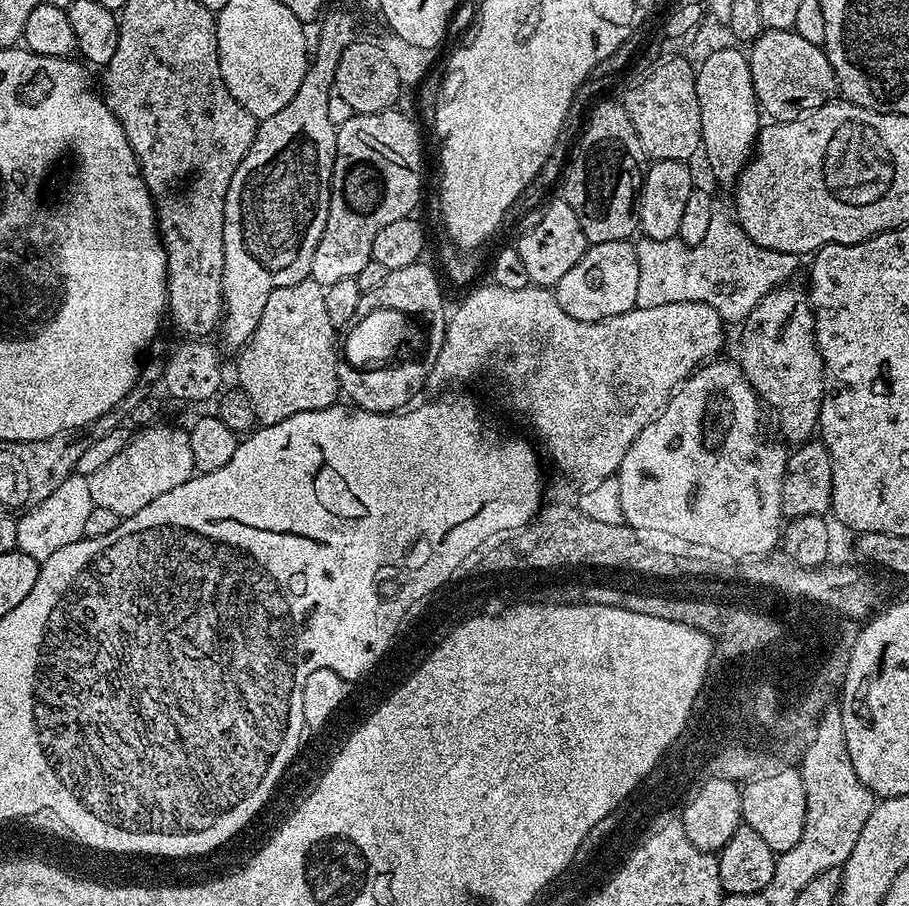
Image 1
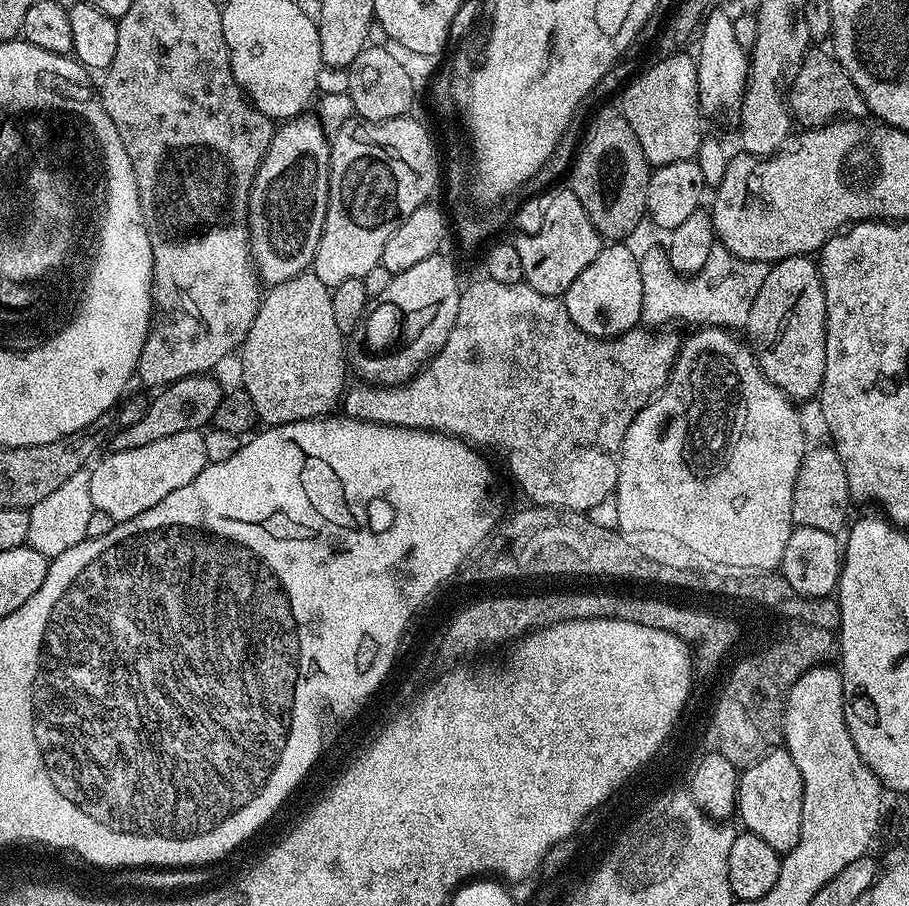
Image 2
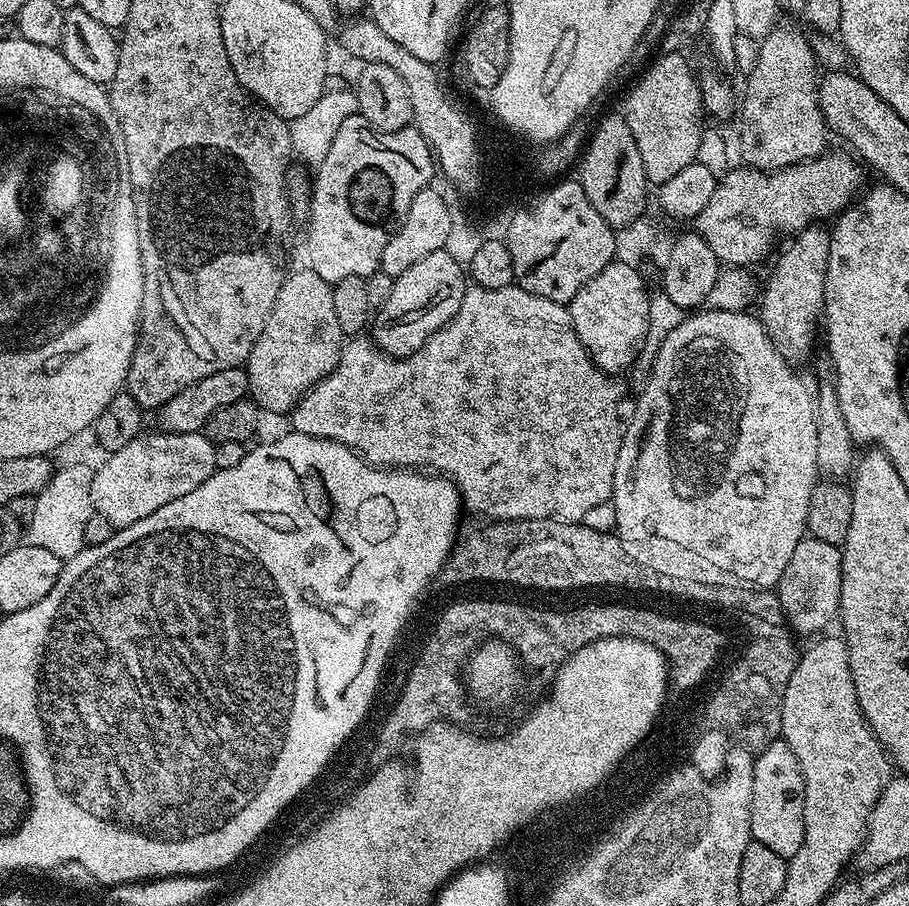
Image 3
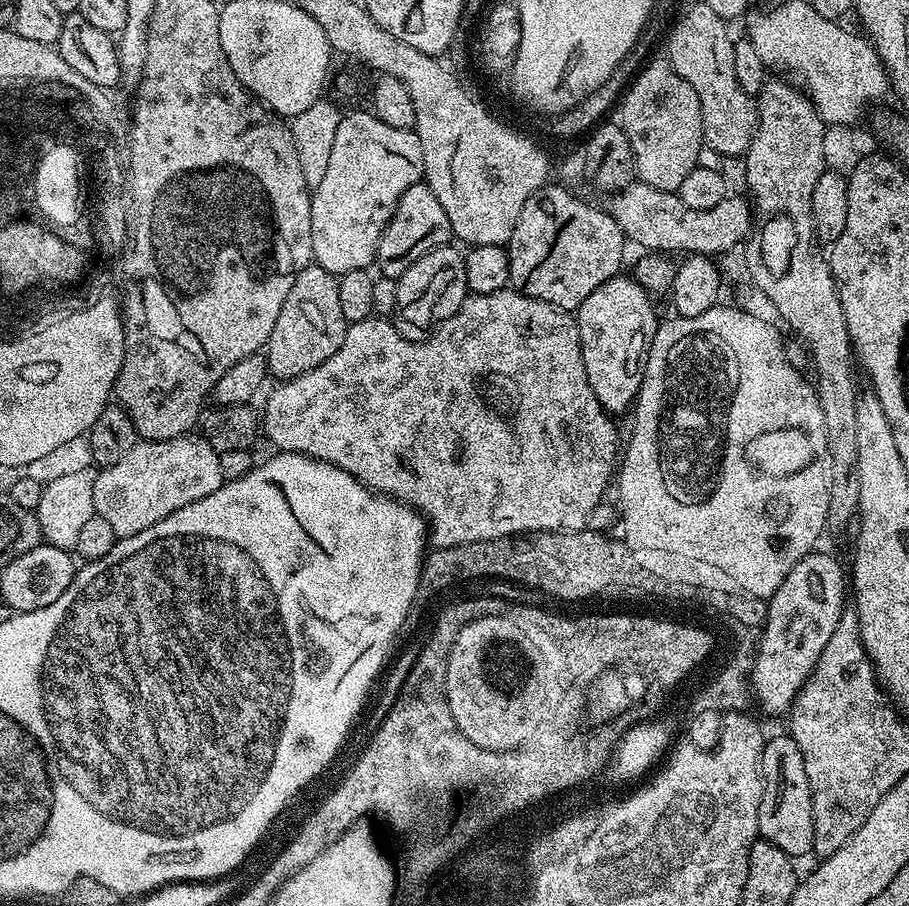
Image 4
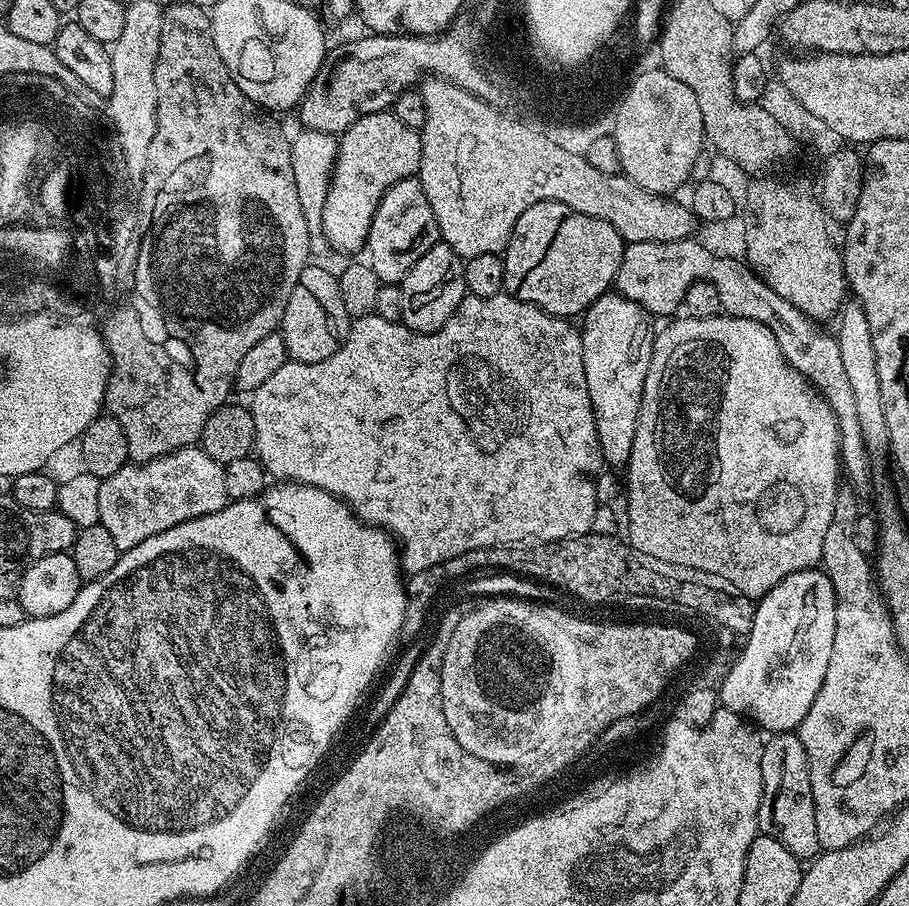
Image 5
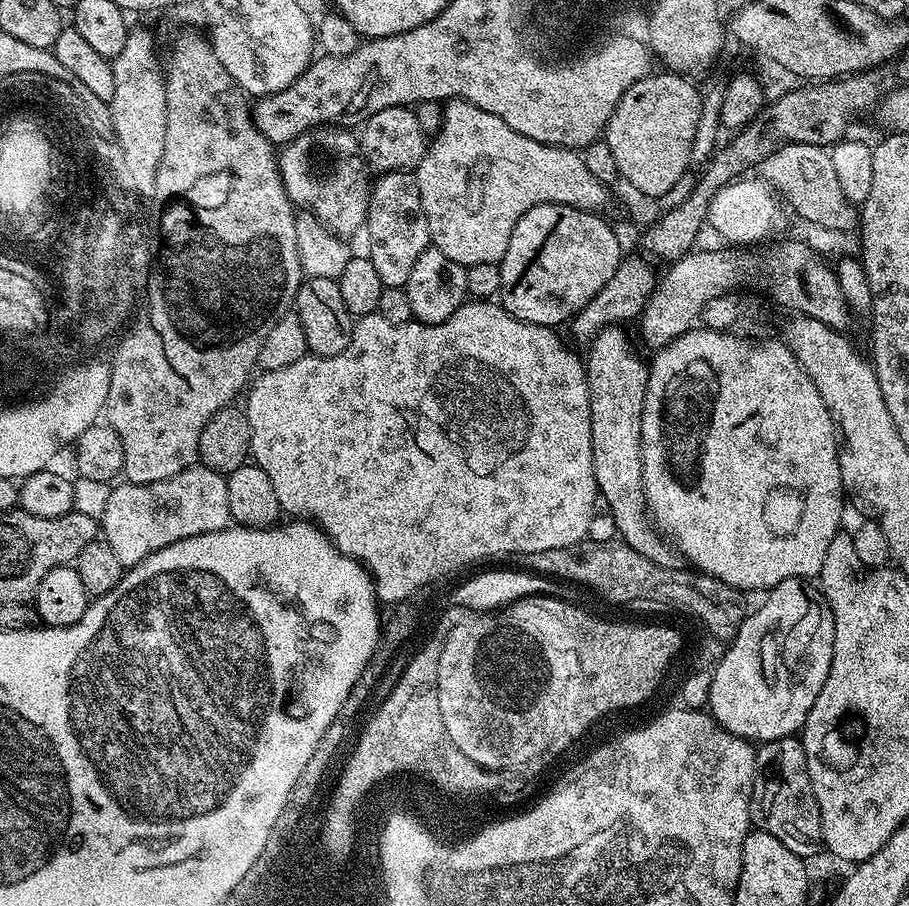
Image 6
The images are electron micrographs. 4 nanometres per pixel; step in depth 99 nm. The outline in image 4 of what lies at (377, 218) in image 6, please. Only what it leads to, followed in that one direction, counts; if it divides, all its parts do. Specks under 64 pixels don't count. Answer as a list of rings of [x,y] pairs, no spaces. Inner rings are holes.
[[[423,182],[410,186],[402,198],[398,198],[394,214],[378,242],[378,250],[374,261],[379,275],[399,280],[422,254],[430,254],[430,250],[445,247],[453,239],[450,218],[446,218],[446,210],[442,210],[442,202],[434,198],[434,190]]]

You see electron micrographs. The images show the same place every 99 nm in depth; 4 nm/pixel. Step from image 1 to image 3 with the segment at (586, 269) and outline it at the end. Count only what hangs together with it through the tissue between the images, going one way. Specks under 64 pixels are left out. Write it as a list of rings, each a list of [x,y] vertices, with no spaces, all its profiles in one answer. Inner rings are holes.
[[[610,263],[594,274],[566,306],[572,329],[578,334],[588,357],[609,374],[624,374],[633,367],[647,333],[650,289],[644,285],[640,270],[637,265]]]

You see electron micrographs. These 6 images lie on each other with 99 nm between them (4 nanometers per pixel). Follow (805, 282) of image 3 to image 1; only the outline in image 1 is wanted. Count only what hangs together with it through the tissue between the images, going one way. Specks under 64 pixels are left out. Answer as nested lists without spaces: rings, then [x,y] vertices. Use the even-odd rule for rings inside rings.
[[[776,287],[750,311],[740,329],[740,357],[738,363],[744,377],[756,391],[765,405],[780,411],[779,435],[785,441],[793,440],[799,446],[817,431],[820,418],[820,407],[824,401],[824,363],[816,345],[816,319],[812,316],[812,303],[803,287]]]

